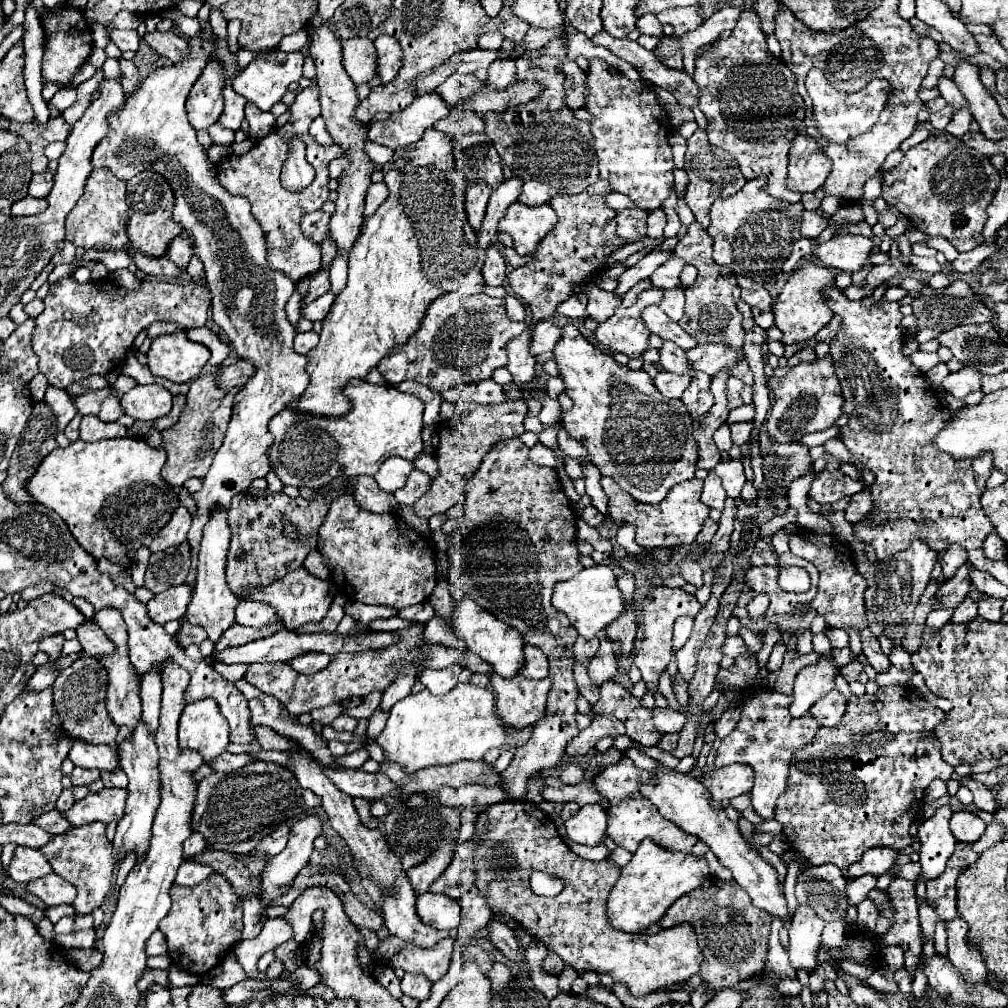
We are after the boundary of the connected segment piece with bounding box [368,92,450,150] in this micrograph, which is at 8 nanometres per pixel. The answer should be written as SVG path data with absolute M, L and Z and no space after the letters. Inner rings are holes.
M430 92L426 96L416 96L414 102L398 112L390 114L388 120L384 122L374 122L370 124L370 142L388 146L388 148L406 148L424 136L428 128L432 128L438 120L448 116L448 106L444 100L436 94Z

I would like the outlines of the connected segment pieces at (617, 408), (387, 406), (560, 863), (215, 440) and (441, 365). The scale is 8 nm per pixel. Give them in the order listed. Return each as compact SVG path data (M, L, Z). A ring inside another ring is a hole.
M572 324L562 328L562 340L556 344L554 354L560 378L566 384L566 394L574 402L570 412L562 412L562 428L588 448L592 462L598 466L602 476L610 476L622 490L644 504L662 502L672 486L694 478L698 452L694 450L692 418L680 400L660 396L658 388L652 384L652 378L644 370L620 366L612 354L604 354L600 348L590 344Z
M350 380L344 394L352 402L352 412L342 418L318 418L296 414L292 406L270 422L274 444L268 450L272 470L284 484L324 488L340 476L374 476L378 462L386 456L400 456L414 462L422 448L424 402L412 394L398 392L394 386L376 386L366 380Z
M498 802L478 816L476 834L486 834L474 854L476 886L488 900L492 912L500 912L516 920L530 936L544 942L550 952L558 954L566 964L570 964L578 972L592 970L598 974L610 974L614 980L624 982L632 992L632 996L646 996L674 982L686 982L700 970L704 958L696 942L696 932L690 924L674 926L670 930L660 930L658 934L630 934L630 932L620 932L618 928L612 928L612 924L608 924L606 902L612 886L620 876L620 866L614 864L610 858L600 862L590 862L574 854L556 832L554 822L550 822L550 818L542 810L538 810L536 804ZM536 870L560 878L564 882L562 894L554 898L536 896L530 890L530 874Z
M216 366L212 372L204 372L190 384L186 408L180 414L176 426L162 432L162 436L164 436L162 448L168 452L168 460L162 468L162 478L168 480L170 486L182 486L192 476L204 478L212 464L212 456L218 452L218 448L222 444L230 414L232 414L234 394L240 388L220 390L218 380L216 380L218 370L220 370L220 366Z
M450 290L436 298L412 340L394 348L390 356L380 362L380 374L394 386L404 380L416 380L432 390L444 392L454 386L488 380L496 368L506 366L508 340L522 334L528 324L510 320L504 300L479 293L483 292L464 294L464 290Z

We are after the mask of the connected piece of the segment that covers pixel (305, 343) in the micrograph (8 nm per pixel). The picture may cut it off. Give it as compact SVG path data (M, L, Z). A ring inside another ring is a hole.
M298 332L294 338L294 350L298 354L306 354L318 344L318 334L316 332Z

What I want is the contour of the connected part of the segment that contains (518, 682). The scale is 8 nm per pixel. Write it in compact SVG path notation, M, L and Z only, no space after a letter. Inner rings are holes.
M492 674L492 688L496 692L498 716L512 728L522 730L534 726L544 718L546 698L552 688L552 680L528 680L522 674L516 678L502 678Z

